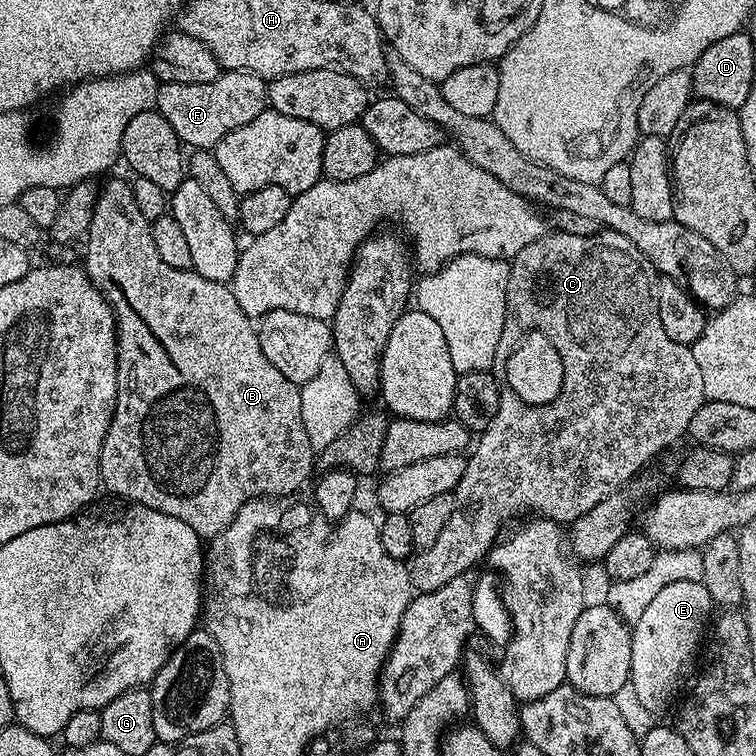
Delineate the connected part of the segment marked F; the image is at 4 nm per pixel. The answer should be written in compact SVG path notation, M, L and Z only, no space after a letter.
M221 71L214 82L194 82L193 84L160 84L156 95L155 111L170 122L170 130L179 138L181 145L192 150L215 149L226 134L254 122L258 114L266 110L268 85L265 77L249 72Z

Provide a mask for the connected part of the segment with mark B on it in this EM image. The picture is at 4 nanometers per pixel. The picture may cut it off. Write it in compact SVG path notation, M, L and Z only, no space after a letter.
M127 179L125 180L108 180L103 185L99 185L96 193L96 205L94 206L94 214L90 218L90 226L88 227L88 235L86 237L86 245L88 249L84 252L84 261L82 267L87 272L92 284L108 299L108 305L112 307L112 313L116 315L116 405L114 406L114 414L110 422L110 430L104 439L102 446L102 454L100 455L100 483L103 491L106 493L113 492L116 496L121 496L121 501L141 504L150 510L158 510L162 514L170 514L174 518L178 518L182 522L186 522L186 526L190 526L190 530L197 532L201 538L211 538L222 534L222 530L226 530L226 526L230 526L230 522L234 522L234 518L238 514L238 510L242 510L242 506L246 502L257 498L271 498L273 496L292 496L303 486L308 480L308 475L314 472L314 449L310 438L306 438L306 422L302 422L302 398L300 397L301 385L290 382L290 378L286 378L286 374L282 374L282 370L278 370L278 366L274 366L274 362L270 362L270 358L266 358L266 354L262 354L262 346L260 345L260 334L257 325L254 323L253 317L248 316L242 306L238 306L238 298L234 298L231 287L228 284L219 284L210 278L202 278L196 272L186 268L175 268L167 262L162 262L162 257L158 254L158 249L154 246L154 234L152 233L152 225L147 218L138 210L138 206L134 203L134 194L132 193L132 185Z

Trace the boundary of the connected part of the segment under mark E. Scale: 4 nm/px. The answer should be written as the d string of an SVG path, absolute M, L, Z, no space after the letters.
M698 580L670 582L670 586L664 587L650 601L650 606L646 606L642 618L638 618L635 624L631 625L630 692L636 695L637 702L646 711L664 712L668 708L668 703L676 695L677 697L681 695L680 687L684 684L684 671L691 666L696 651L699 648L701 651L702 641L705 639L710 617L713 615L712 611L714 612L714 605L710 598L710 590L706 590L703 582Z

